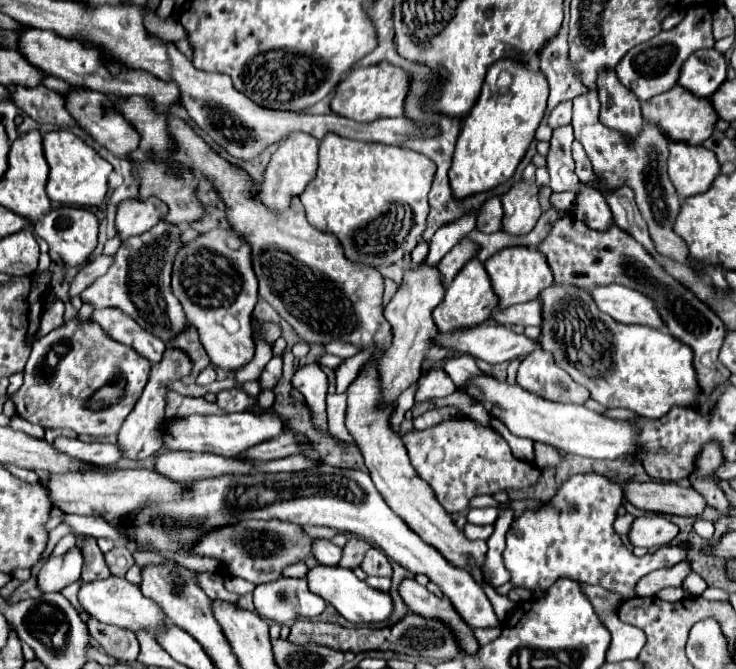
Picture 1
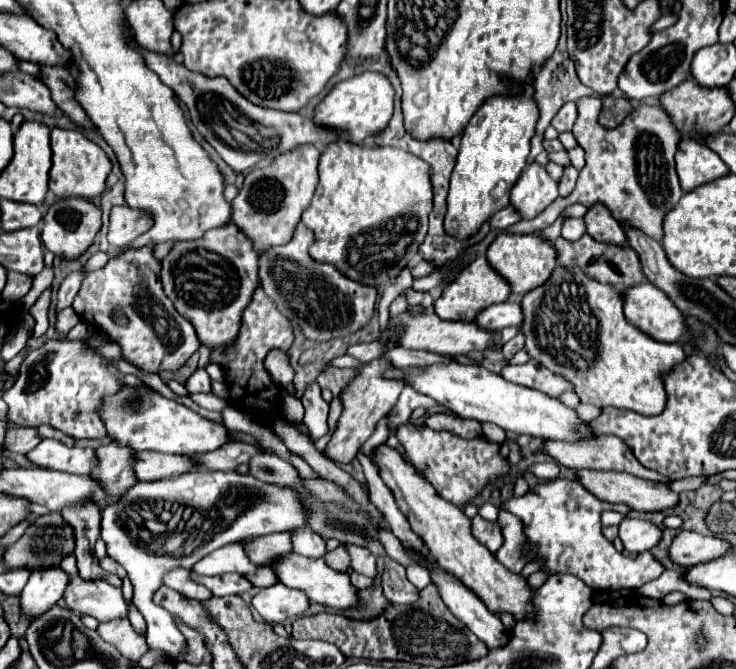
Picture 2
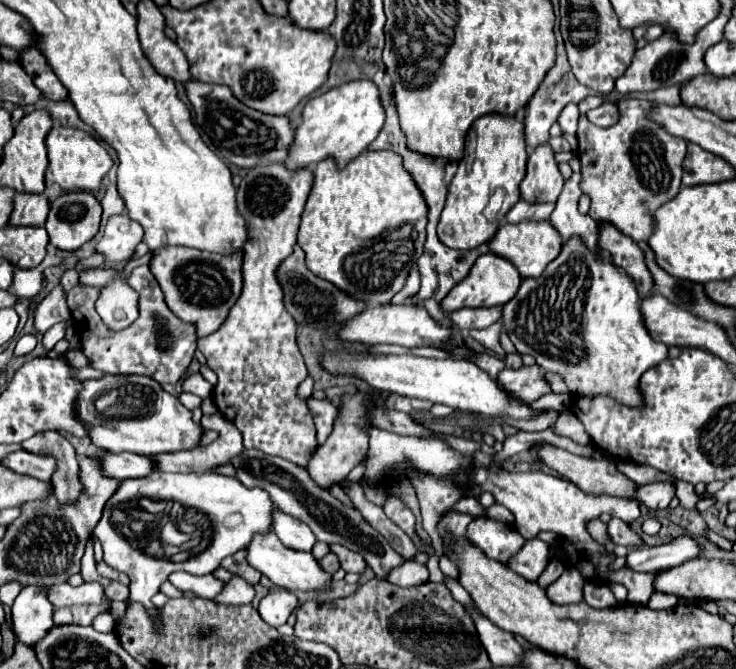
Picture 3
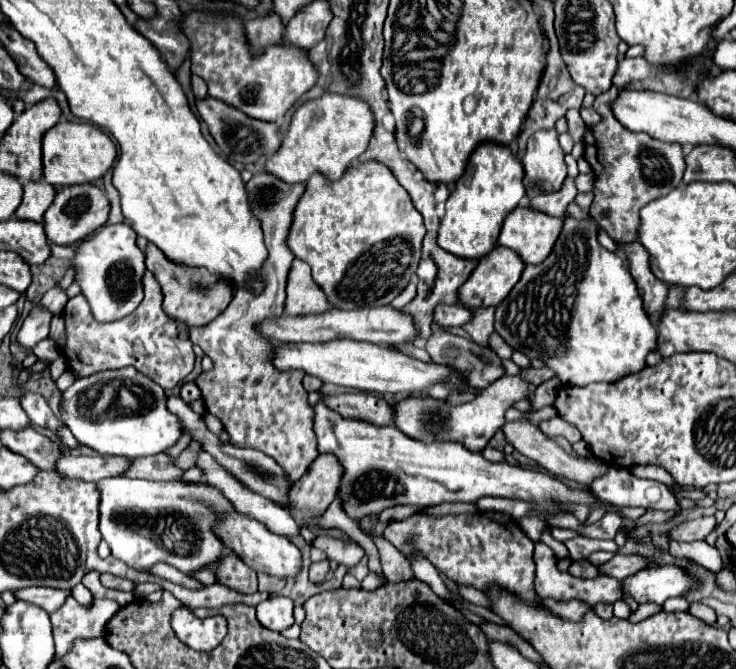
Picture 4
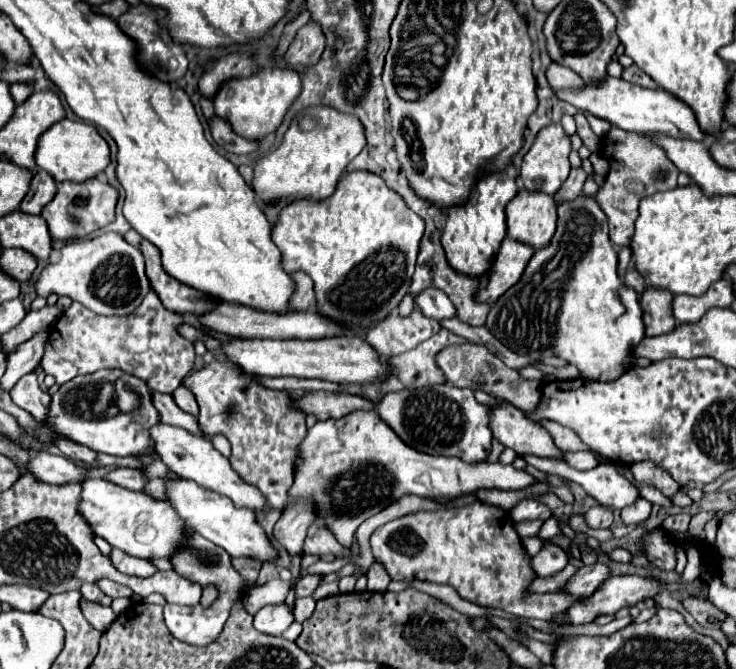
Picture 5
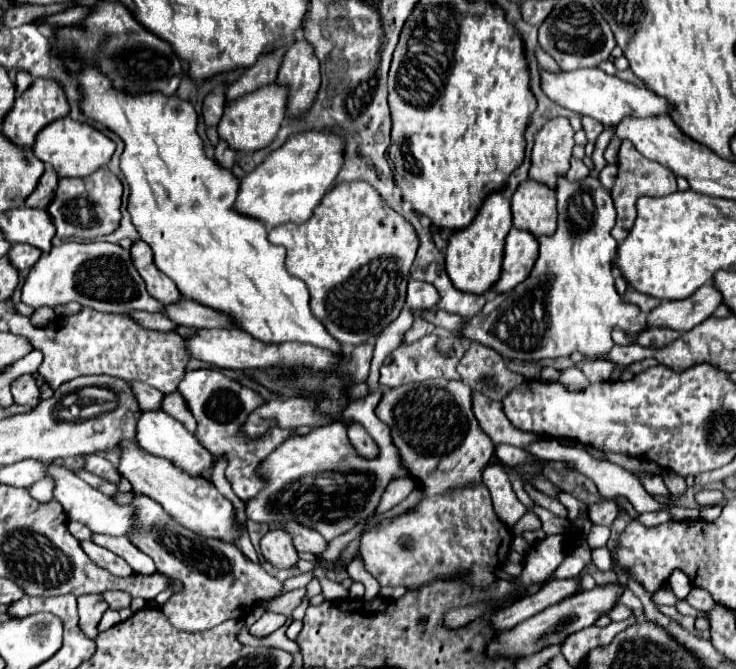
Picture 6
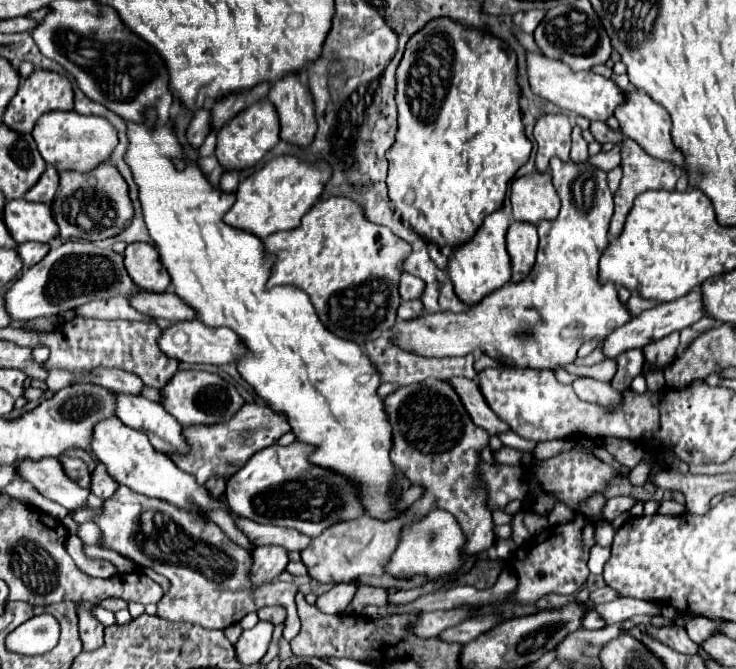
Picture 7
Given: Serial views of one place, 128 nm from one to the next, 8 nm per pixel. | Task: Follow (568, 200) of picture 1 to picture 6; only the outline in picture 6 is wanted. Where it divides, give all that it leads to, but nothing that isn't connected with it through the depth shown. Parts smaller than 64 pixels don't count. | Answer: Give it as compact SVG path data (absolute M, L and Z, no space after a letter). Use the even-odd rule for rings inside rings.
M538 46L536 48L536 60L538 60L538 64L540 64L540 68L544 68L544 70L550 70L550 72L558 72L560 68L558 68L558 64ZM624 140L620 154L618 154L618 178L616 178L616 186L612 188L614 206L618 212L616 226L612 228L614 240L618 244L624 242L628 232L632 230L632 224L636 218L636 200L640 196L664 196L664 194L672 194L672 192L676 192L676 176L662 164L652 164L652 160L644 160L644 156L640 156L640 152L636 152L636 148L632 148L632 144L628 144L628 140Z

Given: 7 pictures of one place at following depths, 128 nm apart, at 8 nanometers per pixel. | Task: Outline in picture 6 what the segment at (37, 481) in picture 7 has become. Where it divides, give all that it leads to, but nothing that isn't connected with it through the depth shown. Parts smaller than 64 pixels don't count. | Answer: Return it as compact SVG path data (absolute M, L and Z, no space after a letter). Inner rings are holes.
M56 462L46 466L46 478L50 478L54 482L54 490L52 490L54 500L60 502L64 512L68 512L70 520L84 522L92 532L100 532L100 534L112 534L112 536L128 534L128 528L132 526L132 506L118 506L112 500L112 496L106 496L106 494L98 492L96 488L88 486L72 470L68 470L66 466L60 466Z

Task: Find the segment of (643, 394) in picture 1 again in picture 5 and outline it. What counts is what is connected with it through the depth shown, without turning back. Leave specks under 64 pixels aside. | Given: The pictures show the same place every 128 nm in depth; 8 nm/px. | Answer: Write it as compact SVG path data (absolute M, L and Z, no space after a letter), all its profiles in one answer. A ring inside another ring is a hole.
M580 194L576 196L574 200L564 200L558 204L558 228L556 228L556 234L554 238L550 240L548 246L536 250L536 254L532 256L532 260L528 262L520 282L516 282L510 290L506 290L490 308L490 314L486 318L486 328L492 332L492 336L496 336L496 340L500 340L504 346L508 346L512 352L516 354L524 354L524 356L530 356L530 358L536 358L536 354L540 356L540 350L546 354L546 356L560 356L564 360L568 360L570 364L574 364L580 374L584 378L590 378L590 380L600 380L600 382L612 382L616 378L620 378L630 366L628 362L632 360L632 348L644 338L644 324L642 324L642 308L640 308L640 302L638 302L638 296L636 292L630 292L630 288L624 288L624 282L622 278L618 276L616 272L618 268L618 254L608 238L608 218L606 214L602 212L600 204L596 202L594 196L586 196L586 194Z

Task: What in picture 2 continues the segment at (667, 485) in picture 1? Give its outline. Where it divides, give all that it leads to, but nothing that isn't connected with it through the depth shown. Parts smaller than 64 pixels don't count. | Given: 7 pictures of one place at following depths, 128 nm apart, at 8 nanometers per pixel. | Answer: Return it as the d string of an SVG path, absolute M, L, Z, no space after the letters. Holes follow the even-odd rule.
M576 470L576 480L590 490L594 496L598 496L600 500L606 502L624 502L628 504L632 510L638 512L660 512L666 508L676 506L678 502L678 494L672 492L666 484L660 482L650 482L650 480L642 480L638 476L626 474L626 472L602 472L602 470Z

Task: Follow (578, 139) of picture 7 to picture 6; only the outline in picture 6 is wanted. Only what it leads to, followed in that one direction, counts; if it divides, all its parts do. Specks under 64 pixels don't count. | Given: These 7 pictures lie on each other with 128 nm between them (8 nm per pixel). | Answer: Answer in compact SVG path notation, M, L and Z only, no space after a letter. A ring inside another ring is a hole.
M572 158L572 166L568 170L568 180L582 180L584 176L588 176L590 170L586 168L586 164L580 160L580 158Z

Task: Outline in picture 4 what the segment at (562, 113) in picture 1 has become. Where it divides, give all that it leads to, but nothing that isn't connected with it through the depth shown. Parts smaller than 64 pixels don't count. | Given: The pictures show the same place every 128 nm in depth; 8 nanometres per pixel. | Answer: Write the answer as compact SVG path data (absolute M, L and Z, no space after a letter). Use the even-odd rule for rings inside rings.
M568 110L568 112L566 112L566 120L568 120L568 132L570 132L570 136L574 138L574 142L582 142L586 124L584 124L584 120L580 118L580 112L578 112L578 110Z

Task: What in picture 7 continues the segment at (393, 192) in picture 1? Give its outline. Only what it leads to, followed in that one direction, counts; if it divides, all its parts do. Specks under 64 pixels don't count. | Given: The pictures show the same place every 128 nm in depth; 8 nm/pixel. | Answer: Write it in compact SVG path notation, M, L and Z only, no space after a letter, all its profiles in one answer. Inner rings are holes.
M328 198L318 200L308 214L304 214L302 224L294 230L276 232L264 240L264 250L268 254L274 254L274 264L270 270L270 286L280 284L292 284L300 290L304 290L322 324L336 336L354 340L358 344L372 342L392 324L396 324L396 310L400 306L400 294L398 294L398 282L400 282L400 264L404 262L404 256L408 256L410 248L404 240L394 236L388 228L372 224L364 218L362 208L348 200L348 198Z

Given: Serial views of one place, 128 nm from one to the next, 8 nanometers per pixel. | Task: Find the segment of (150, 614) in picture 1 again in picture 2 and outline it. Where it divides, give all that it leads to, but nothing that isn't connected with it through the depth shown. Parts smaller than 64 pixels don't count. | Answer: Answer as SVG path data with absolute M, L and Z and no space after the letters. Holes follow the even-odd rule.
M74 576L66 586L64 600L72 612L94 616L100 622L128 614L128 604L122 598L122 590L114 588L106 580L84 580Z

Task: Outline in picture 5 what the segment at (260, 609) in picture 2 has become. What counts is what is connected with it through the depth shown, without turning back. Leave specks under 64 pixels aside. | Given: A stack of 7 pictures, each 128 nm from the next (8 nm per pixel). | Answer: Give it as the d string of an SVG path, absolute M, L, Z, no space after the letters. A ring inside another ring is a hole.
M338 581L331 583L321 582L318 588L316 588L316 590L313 592L312 598L315 601L318 601L338 593L339 593ZM286 604L262 608L254 616L254 628L270 636L280 636L292 622L294 622L294 614Z

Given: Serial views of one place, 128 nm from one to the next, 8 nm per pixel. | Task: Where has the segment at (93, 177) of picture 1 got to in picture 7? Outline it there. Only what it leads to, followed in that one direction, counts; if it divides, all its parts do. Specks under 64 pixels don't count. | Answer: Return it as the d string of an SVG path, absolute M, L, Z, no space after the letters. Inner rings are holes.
M54 110L42 116L32 130L32 136L38 144L42 158L52 164L58 172L62 170L76 170L76 172L90 172L98 164L106 162L112 150L118 144L118 130L102 116L84 116L76 110Z

